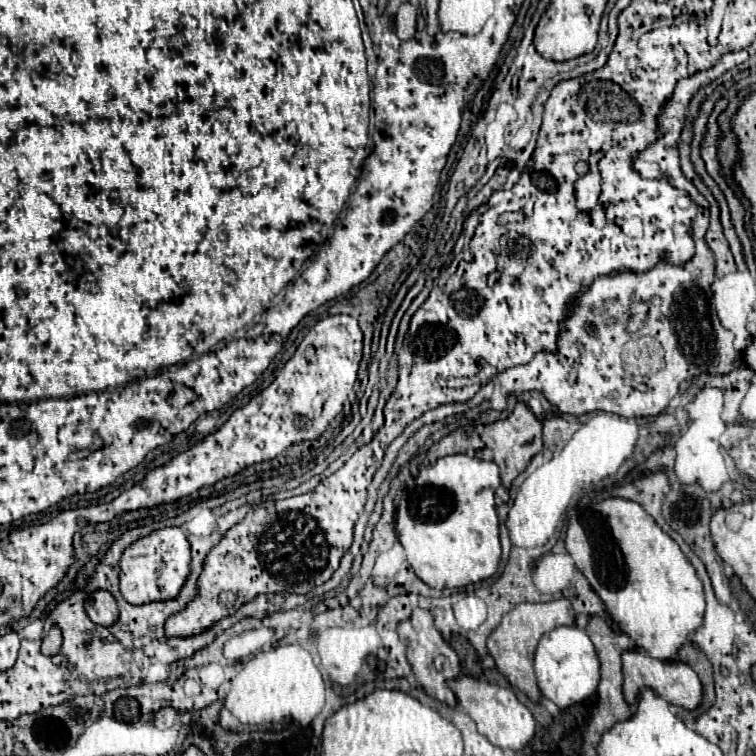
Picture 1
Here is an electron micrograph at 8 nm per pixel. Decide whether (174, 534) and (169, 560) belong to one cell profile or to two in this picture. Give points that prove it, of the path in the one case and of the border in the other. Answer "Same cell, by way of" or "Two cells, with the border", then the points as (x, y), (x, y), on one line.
Same cell, by way of (174, 555)

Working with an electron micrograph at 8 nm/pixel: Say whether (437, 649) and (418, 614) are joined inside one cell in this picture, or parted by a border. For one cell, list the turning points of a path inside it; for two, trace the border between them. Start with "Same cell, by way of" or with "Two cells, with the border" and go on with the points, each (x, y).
Same cell, by way of (423, 634)

